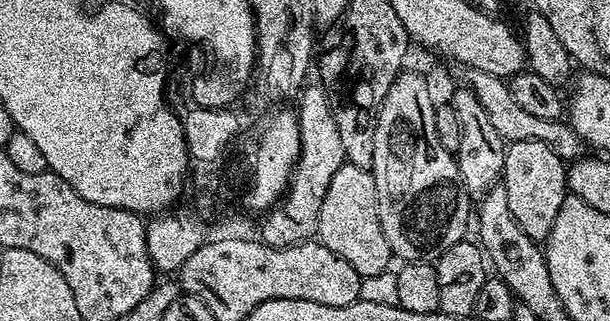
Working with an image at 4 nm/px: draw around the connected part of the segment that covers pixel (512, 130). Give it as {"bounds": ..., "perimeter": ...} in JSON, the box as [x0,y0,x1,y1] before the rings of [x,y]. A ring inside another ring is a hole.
{"bounds":[466,70,585,163],"perimeter":[[[470,70],[466,74],[466,84],[481,99],[481,107],[485,107],[485,112],[489,114],[489,119],[493,123],[493,128],[497,130],[497,135],[501,135],[504,142],[524,141],[533,139],[537,143],[545,143],[557,151],[557,155],[564,163],[570,163],[584,152],[585,146],[583,140],[576,135],[566,120],[560,119],[537,119],[537,115],[529,115],[518,105],[517,99],[513,99],[511,86],[504,78],[494,77],[485,71]]]}

